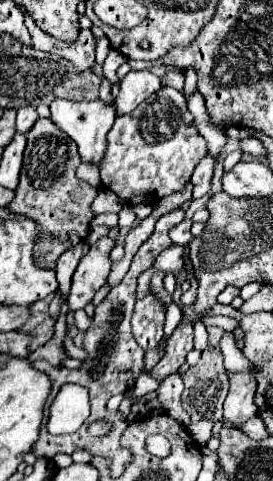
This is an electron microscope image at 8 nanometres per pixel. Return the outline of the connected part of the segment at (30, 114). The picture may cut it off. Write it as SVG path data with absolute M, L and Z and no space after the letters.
M24 106L18 110L18 116L16 116L16 130L22 132L22 134L28 134L30 126L34 126L38 120L38 112L32 108L32 106Z

